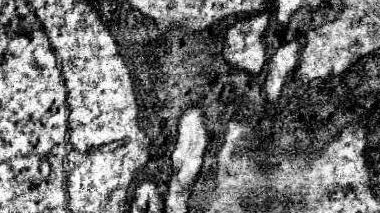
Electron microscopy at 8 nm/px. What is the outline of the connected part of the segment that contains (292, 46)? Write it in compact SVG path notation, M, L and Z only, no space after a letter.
M292 39L284 43L268 61L268 77L264 83L266 95L270 101L278 101L282 85L286 77L296 69L298 63L298 53L300 53L300 41Z

